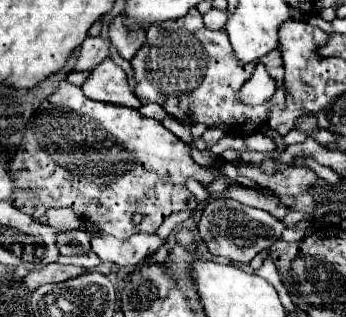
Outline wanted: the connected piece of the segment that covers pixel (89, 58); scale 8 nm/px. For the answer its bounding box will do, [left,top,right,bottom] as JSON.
[75,36,111,70]

